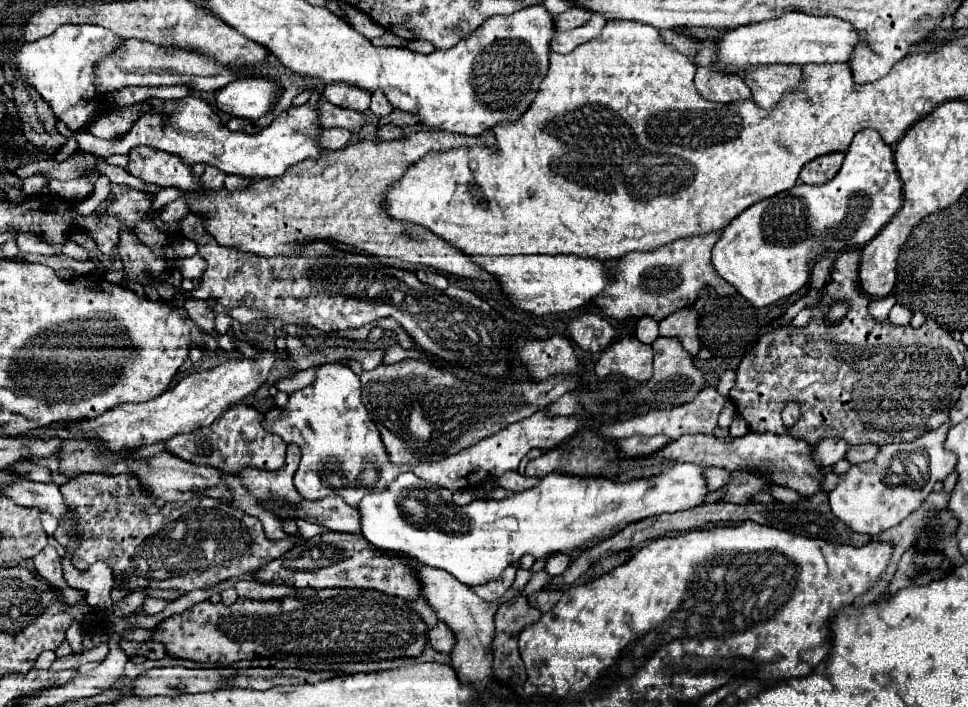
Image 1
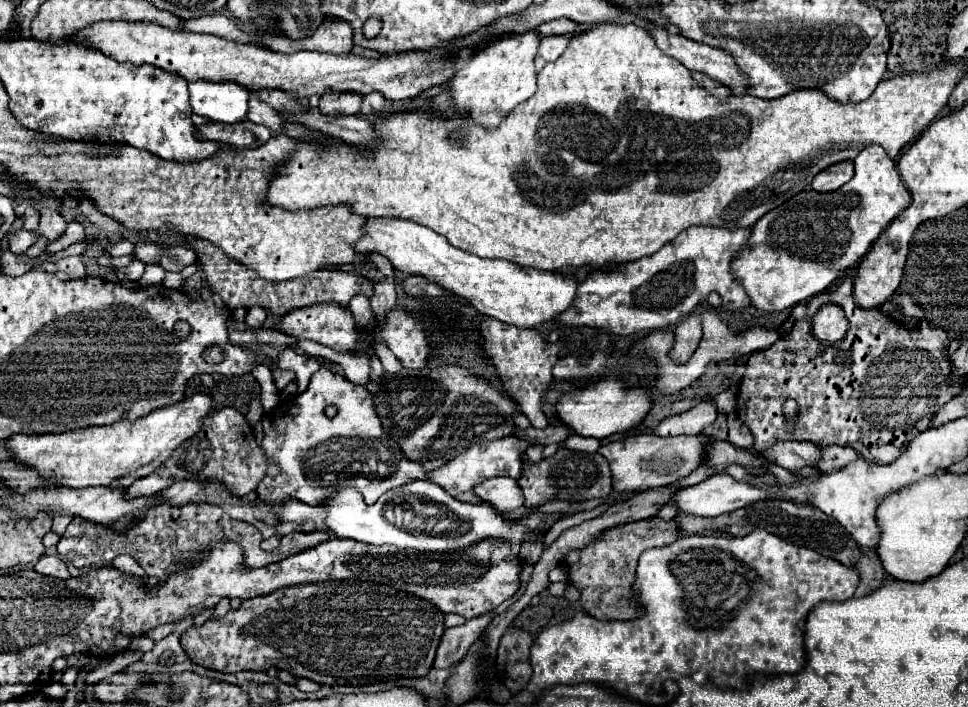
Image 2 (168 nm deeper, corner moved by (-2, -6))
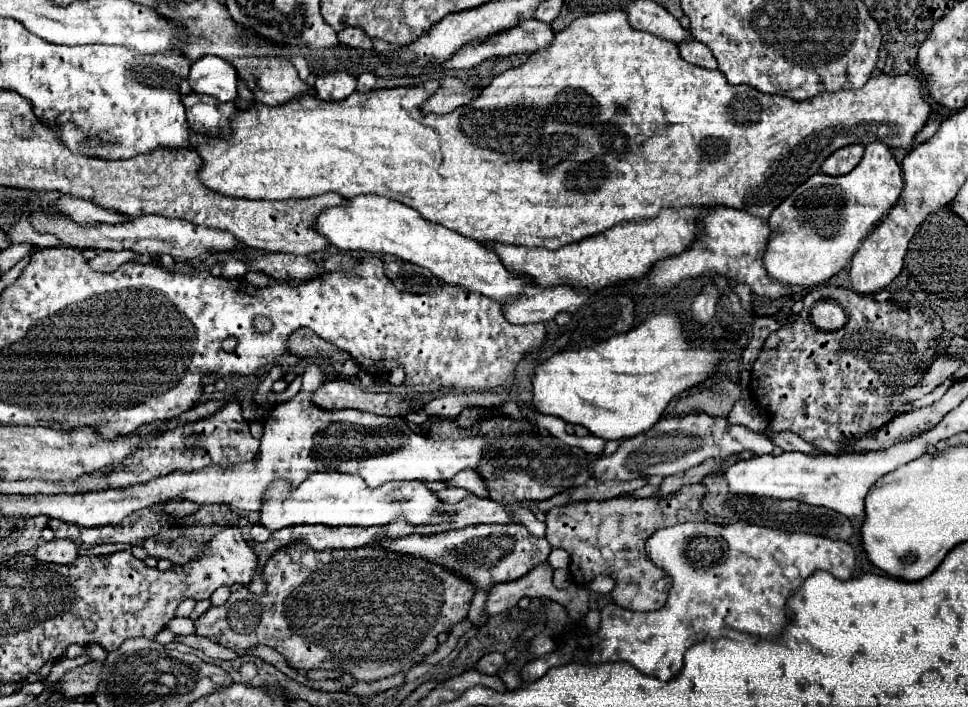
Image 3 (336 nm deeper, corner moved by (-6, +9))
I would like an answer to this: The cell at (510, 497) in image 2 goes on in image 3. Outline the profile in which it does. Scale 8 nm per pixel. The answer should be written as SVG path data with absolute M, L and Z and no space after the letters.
M464 469L460 471L456 477L452 477L448 483L448 487L460 487L460 489L466 489L468 493L476 495L476 497L488 497L488 489L484 485L484 479L480 477L478 471L474 469Z

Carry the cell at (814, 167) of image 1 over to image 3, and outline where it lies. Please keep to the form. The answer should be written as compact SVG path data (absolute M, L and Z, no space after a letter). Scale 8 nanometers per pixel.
M846 145L844 149L832 153L828 161L824 161L822 171L826 175L846 175L860 163L862 155L864 155L864 145Z

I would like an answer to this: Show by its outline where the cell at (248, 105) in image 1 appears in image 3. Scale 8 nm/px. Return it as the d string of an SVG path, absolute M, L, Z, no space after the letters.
M204 55L192 63L188 83L198 95L212 95L218 101L234 101L236 93L236 69L228 61L216 55Z

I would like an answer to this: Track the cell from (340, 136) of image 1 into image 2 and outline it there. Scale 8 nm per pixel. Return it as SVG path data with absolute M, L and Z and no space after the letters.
M250 96L248 118L250 118L252 122L258 122L258 124L268 126L274 134L284 132L284 120L282 120L276 112L272 112L272 108L268 108L268 104L260 104L260 102L256 102L254 96Z

